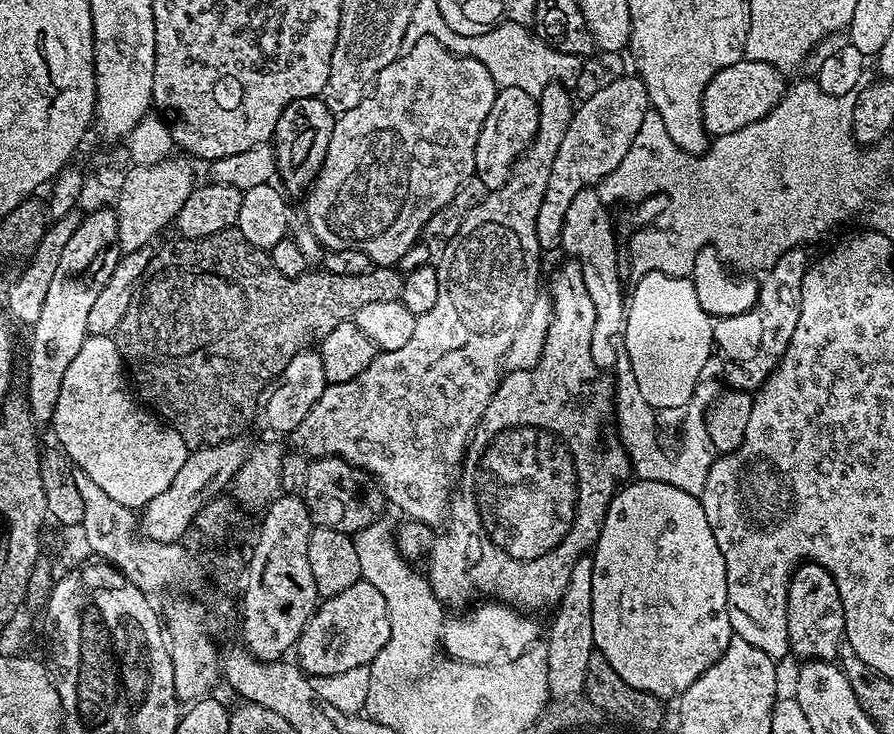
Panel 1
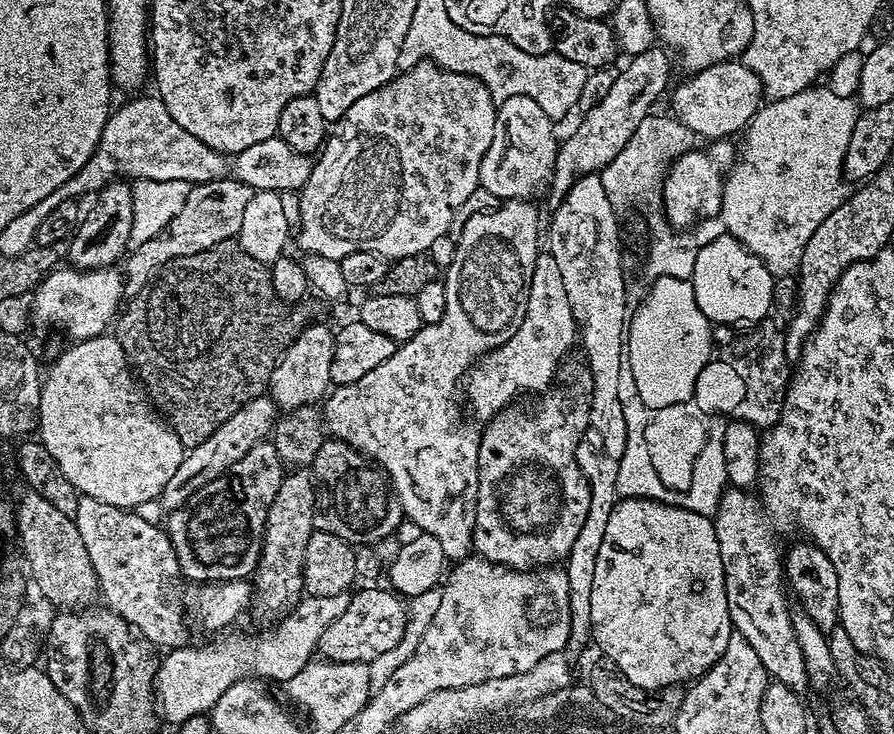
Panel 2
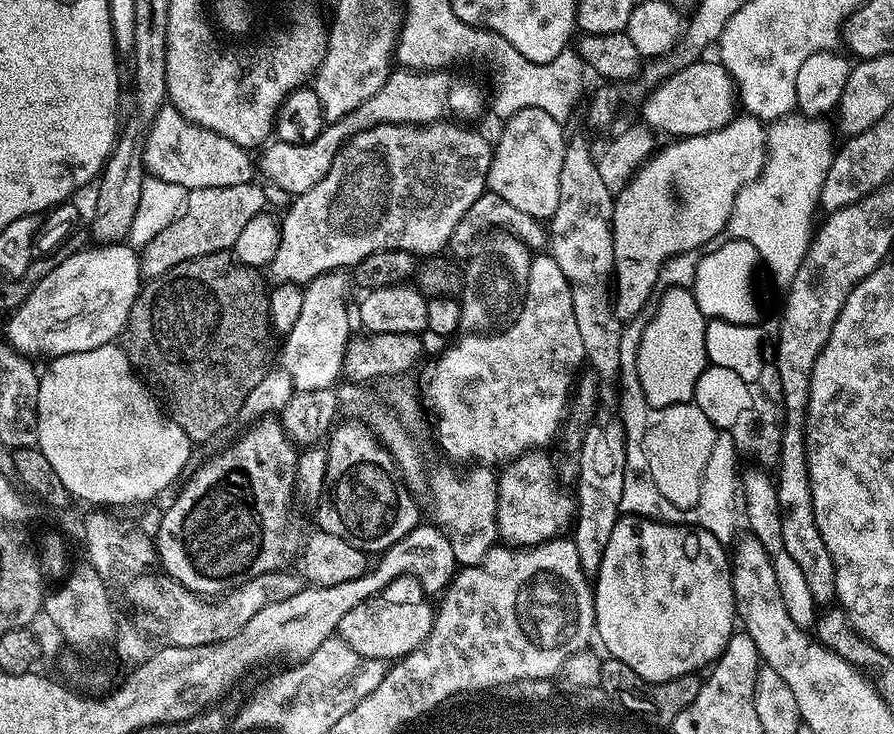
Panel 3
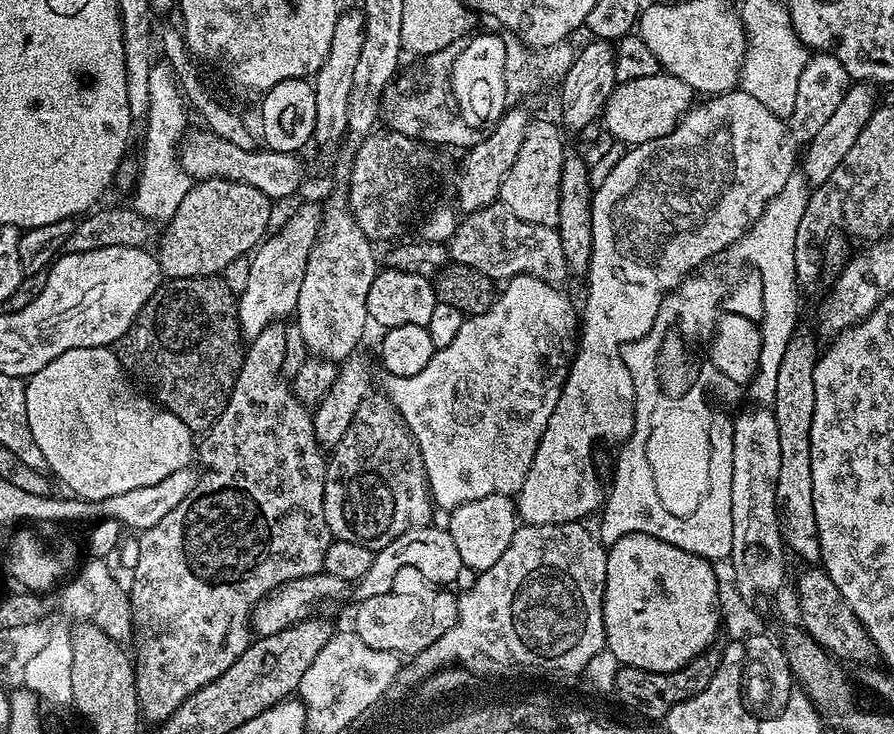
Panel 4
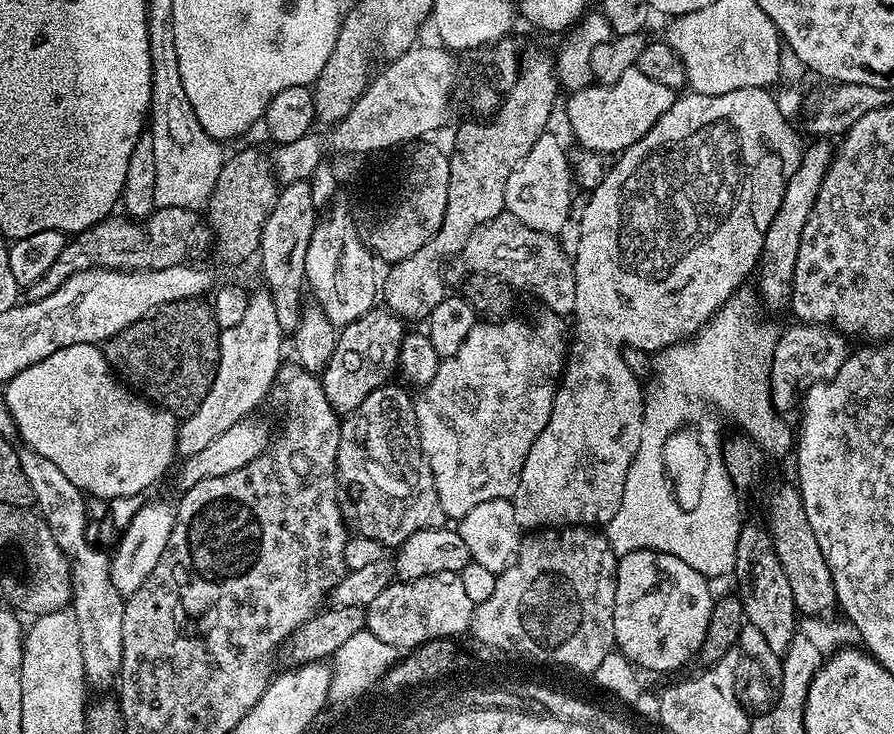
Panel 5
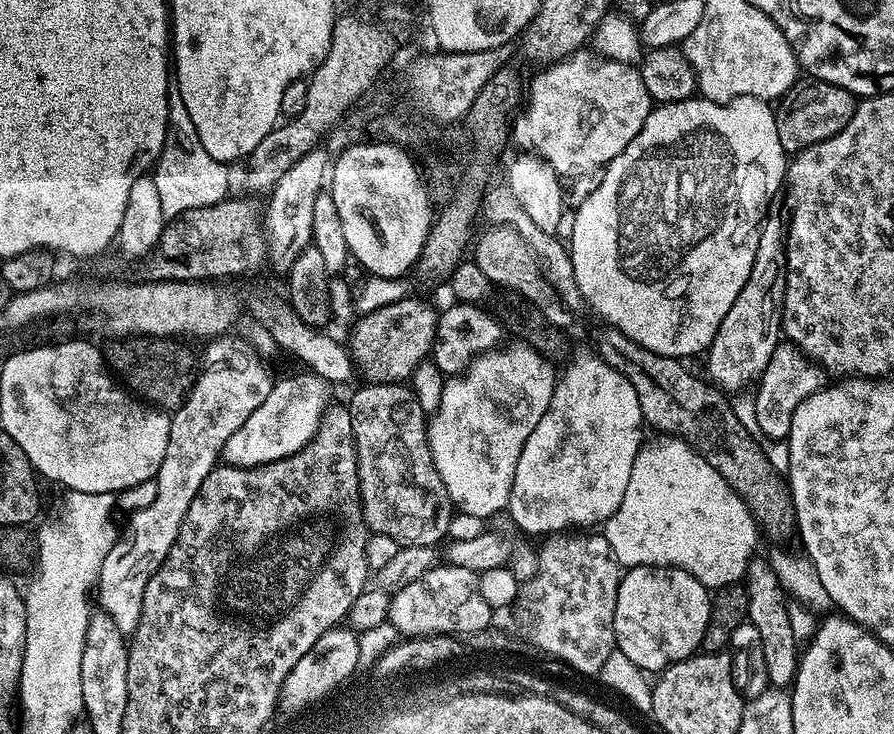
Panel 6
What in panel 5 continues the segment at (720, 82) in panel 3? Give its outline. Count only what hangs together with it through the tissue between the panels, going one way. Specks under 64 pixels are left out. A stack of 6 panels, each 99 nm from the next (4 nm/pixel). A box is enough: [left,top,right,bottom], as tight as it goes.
[568,67,673,154]

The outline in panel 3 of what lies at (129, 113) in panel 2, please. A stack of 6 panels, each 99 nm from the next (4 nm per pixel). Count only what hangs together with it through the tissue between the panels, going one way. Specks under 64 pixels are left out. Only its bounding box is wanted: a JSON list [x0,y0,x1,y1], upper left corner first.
[144,104,254,192]

